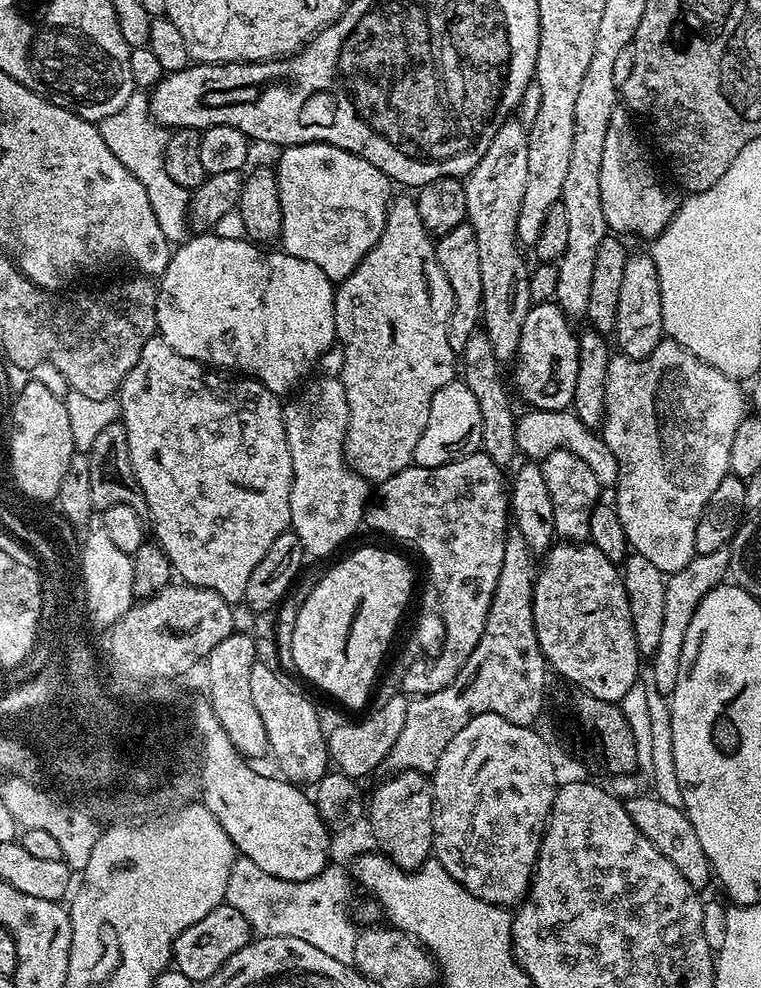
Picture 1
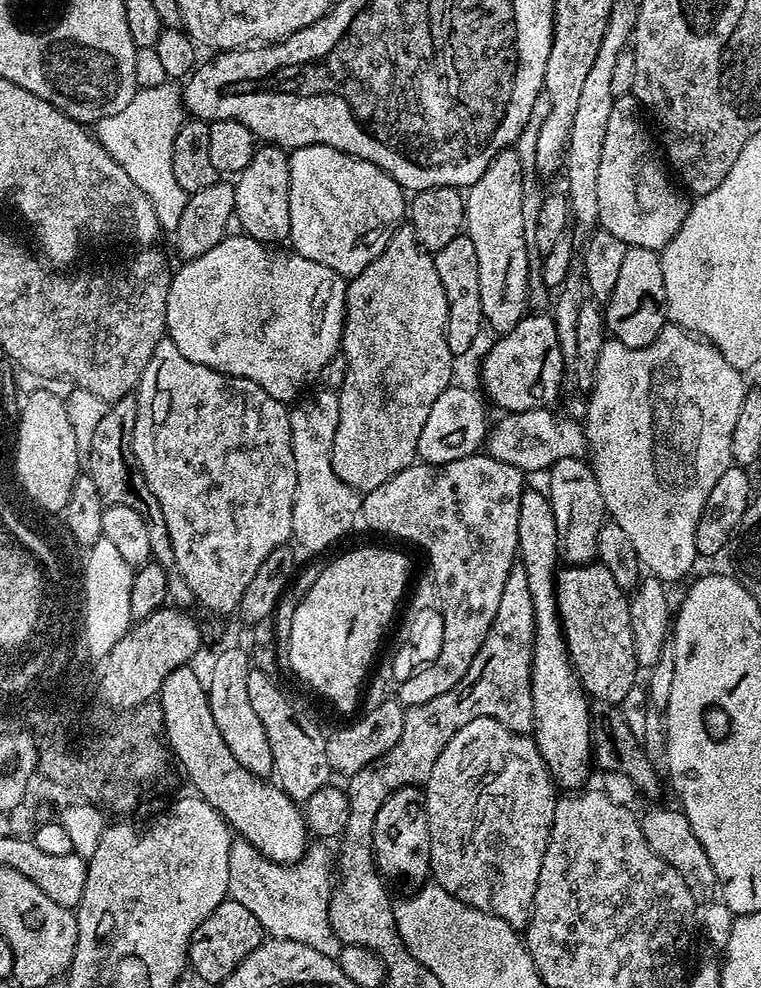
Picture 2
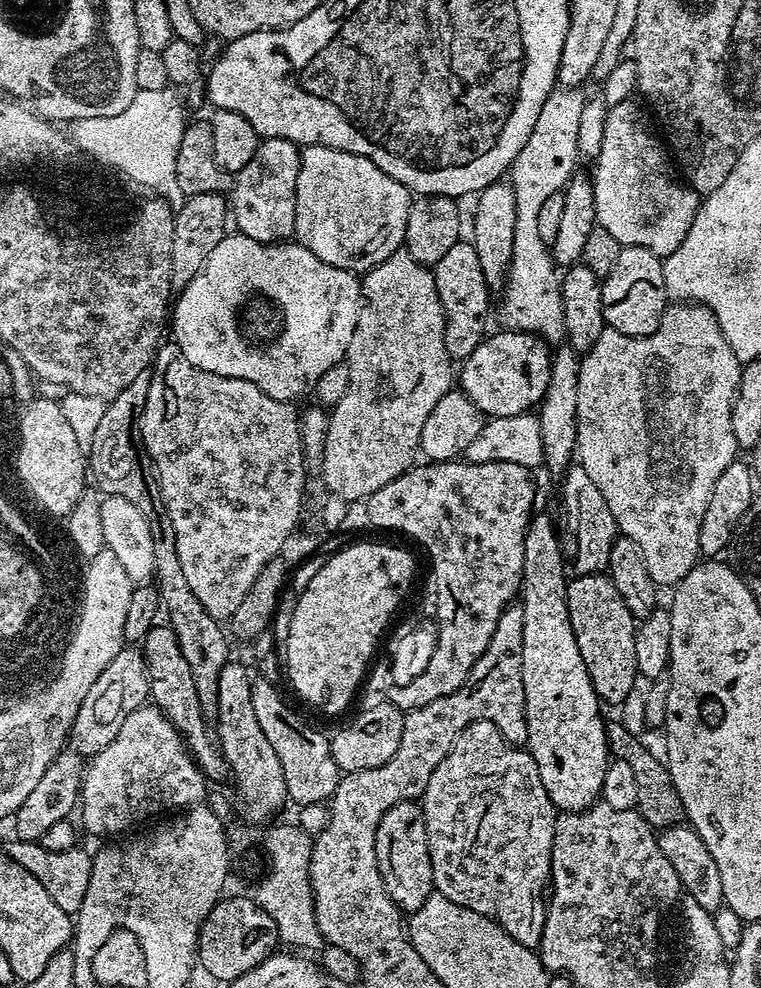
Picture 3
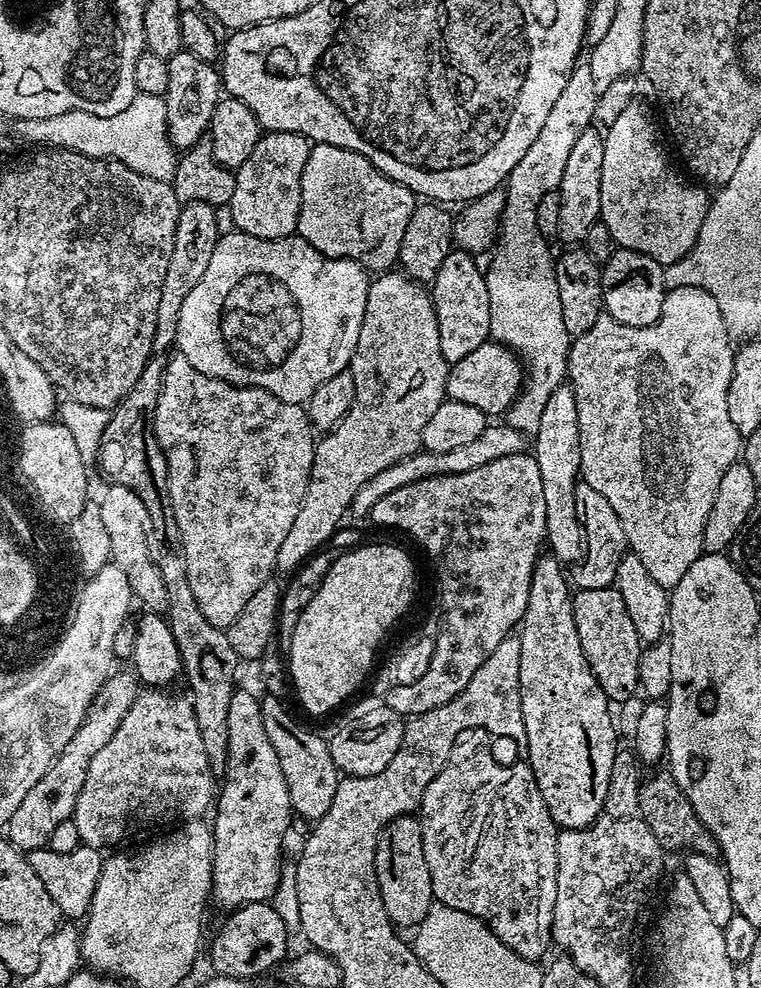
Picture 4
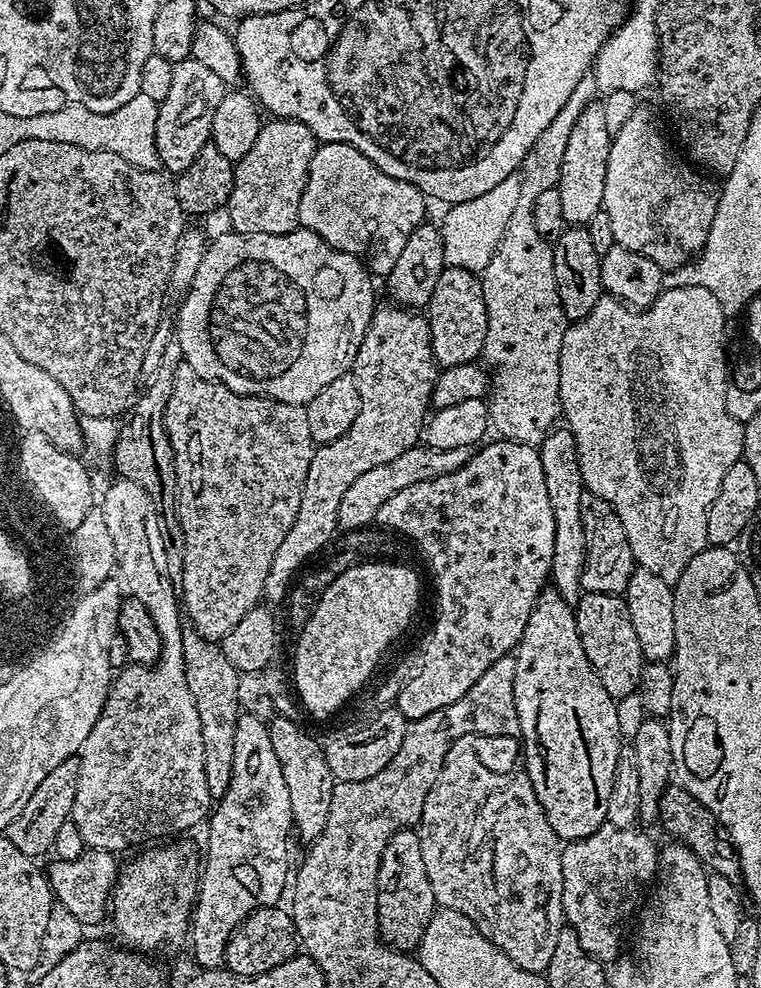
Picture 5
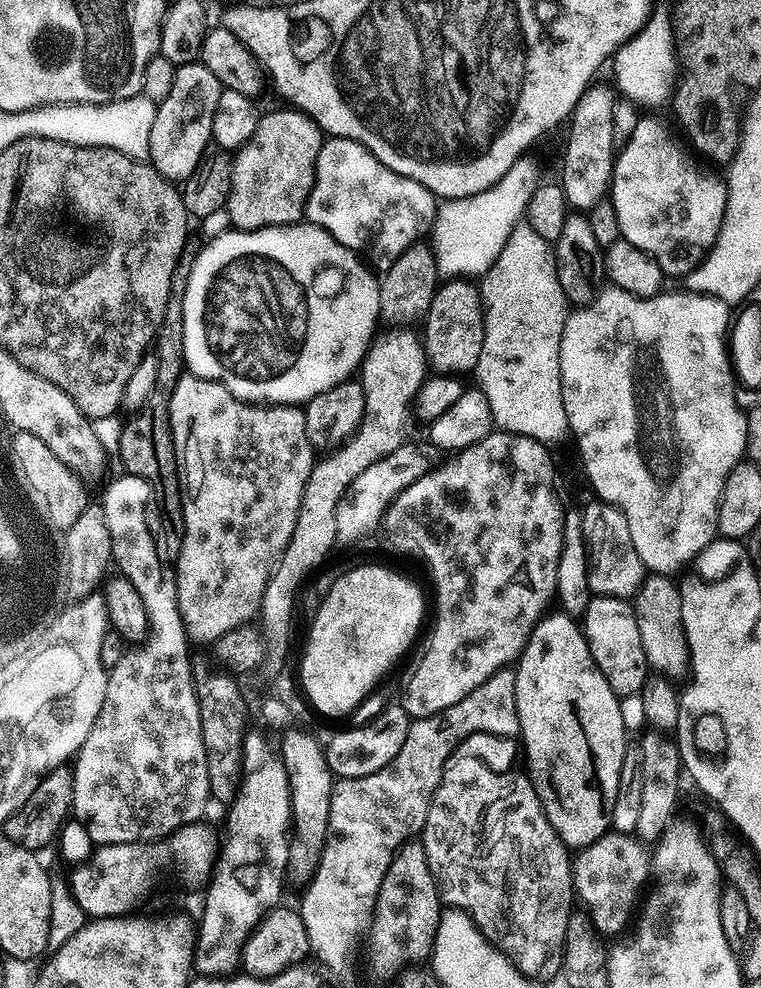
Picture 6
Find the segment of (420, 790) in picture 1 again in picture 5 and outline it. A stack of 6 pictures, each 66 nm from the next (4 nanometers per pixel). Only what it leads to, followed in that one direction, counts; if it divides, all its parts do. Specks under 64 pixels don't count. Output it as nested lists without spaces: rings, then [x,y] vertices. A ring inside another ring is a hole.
[[[419,831],[396,832],[386,846],[378,870],[378,926],[381,937],[398,952],[411,953],[419,949],[424,931],[437,907],[434,890],[426,874],[426,862],[422,862]]]

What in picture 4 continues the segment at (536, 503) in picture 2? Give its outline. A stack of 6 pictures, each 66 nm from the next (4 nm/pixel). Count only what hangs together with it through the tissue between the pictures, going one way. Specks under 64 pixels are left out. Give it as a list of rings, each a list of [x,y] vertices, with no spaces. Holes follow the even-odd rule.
[[[541,554],[532,571],[530,598],[518,628],[518,682],[522,698],[522,722],[526,726],[523,743],[528,744],[526,763],[532,767],[538,790],[542,790],[542,802],[546,802],[546,810],[550,810],[550,818],[560,830],[589,828],[602,815],[606,786],[610,786],[610,770],[614,770],[614,758],[618,751],[618,728],[614,723],[613,709],[612,712],[608,709],[608,695],[602,686],[598,686],[590,670],[590,662],[586,662],[586,654],[582,654],[582,642],[578,642],[578,626],[574,626],[572,609],[573,595],[565,565],[551,554]]]

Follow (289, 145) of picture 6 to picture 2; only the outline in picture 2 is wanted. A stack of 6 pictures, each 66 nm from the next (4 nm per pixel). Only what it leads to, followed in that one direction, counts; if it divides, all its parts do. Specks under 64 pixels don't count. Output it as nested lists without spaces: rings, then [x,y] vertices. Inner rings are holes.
[[[275,146],[257,147],[250,166],[238,173],[234,180],[234,220],[245,236],[269,246],[288,240],[290,234],[290,162],[289,153]]]

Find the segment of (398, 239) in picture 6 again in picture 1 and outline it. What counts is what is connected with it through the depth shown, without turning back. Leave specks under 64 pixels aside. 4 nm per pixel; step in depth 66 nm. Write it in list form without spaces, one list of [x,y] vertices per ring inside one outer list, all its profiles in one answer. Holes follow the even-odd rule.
[[[294,144],[285,147],[281,152],[284,153],[281,154],[280,161],[274,164],[274,171],[278,178],[278,194],[282,202],[282,230],[279,243],[282,245],[283,251],[289,252],[294,258],[302,258],[302,262],[314,262],[314,266],[318,266],[318,270],[322,270],[322,274],[326,274],[326,278],[330,278],[333,282],[345,280],[358,266],[358,262],[362,262],[362,258],[366,258],[368,251],[376,245],[378,238],[384,232],[388,217],[388,205],[394,199],[393,181],[389,180],[386,174],[382,174],[382,170],[378,170],[378,166],[370,166],[370,162],[366,162],[333,144]]]

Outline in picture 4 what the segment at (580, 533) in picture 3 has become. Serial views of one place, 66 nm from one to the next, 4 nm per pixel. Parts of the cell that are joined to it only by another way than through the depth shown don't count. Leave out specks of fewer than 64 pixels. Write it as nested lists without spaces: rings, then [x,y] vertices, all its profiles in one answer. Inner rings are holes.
[[[582,480],[576,485],[575,494],[578,518],[584,527],[584,556],[571,565],[571,583],[577,589],[613,587],[618,574],[618,562],[622,562],[624,553],[629,551],[626,530],[622,530],[622,522],[618,522],[614,506],[610,506],[610,502],[606,502],[598,490]]]

